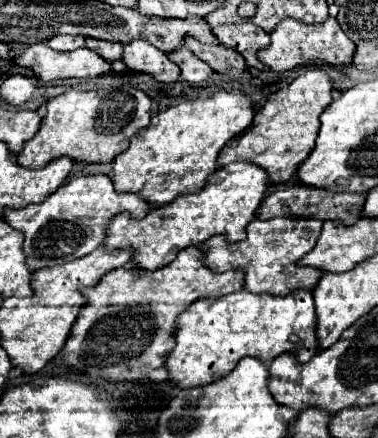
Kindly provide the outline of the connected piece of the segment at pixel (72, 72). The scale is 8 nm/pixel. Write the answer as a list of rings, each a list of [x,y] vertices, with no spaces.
[[[37,42],[19,54],[19,66],[29,68],[43,84],[59,78],[95,78],[111,72],[111,64],[107,64],[89,48],[79,48],[75,52],[55,52],[43,42]]]

